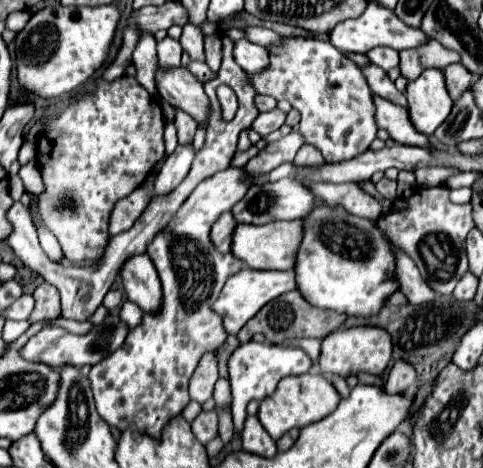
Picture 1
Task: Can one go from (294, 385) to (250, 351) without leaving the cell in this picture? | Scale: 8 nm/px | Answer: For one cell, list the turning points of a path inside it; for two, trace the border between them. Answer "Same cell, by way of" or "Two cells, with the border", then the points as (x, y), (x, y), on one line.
Two cells, with the border (260, 401), (267, 399), (267, 396), (270, 396), (275, 391), (279, 380), (287, 376), (303, 375), (305, 372), (310, 372), (313, 369)

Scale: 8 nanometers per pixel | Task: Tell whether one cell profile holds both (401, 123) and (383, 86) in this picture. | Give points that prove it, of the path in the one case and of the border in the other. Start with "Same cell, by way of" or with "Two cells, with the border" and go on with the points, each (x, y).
Two cells, with the border (372, 93), (381, 96), (381, 98), (384, 98), (385, 100), (392, 102), (393, 104), (398, 104), (404, 106), (405, 108), (408, 108)

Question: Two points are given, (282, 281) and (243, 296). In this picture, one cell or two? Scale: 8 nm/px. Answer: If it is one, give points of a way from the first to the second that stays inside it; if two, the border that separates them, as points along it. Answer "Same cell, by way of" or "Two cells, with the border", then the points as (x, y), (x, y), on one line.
Same cell, by way of (258, 282)

